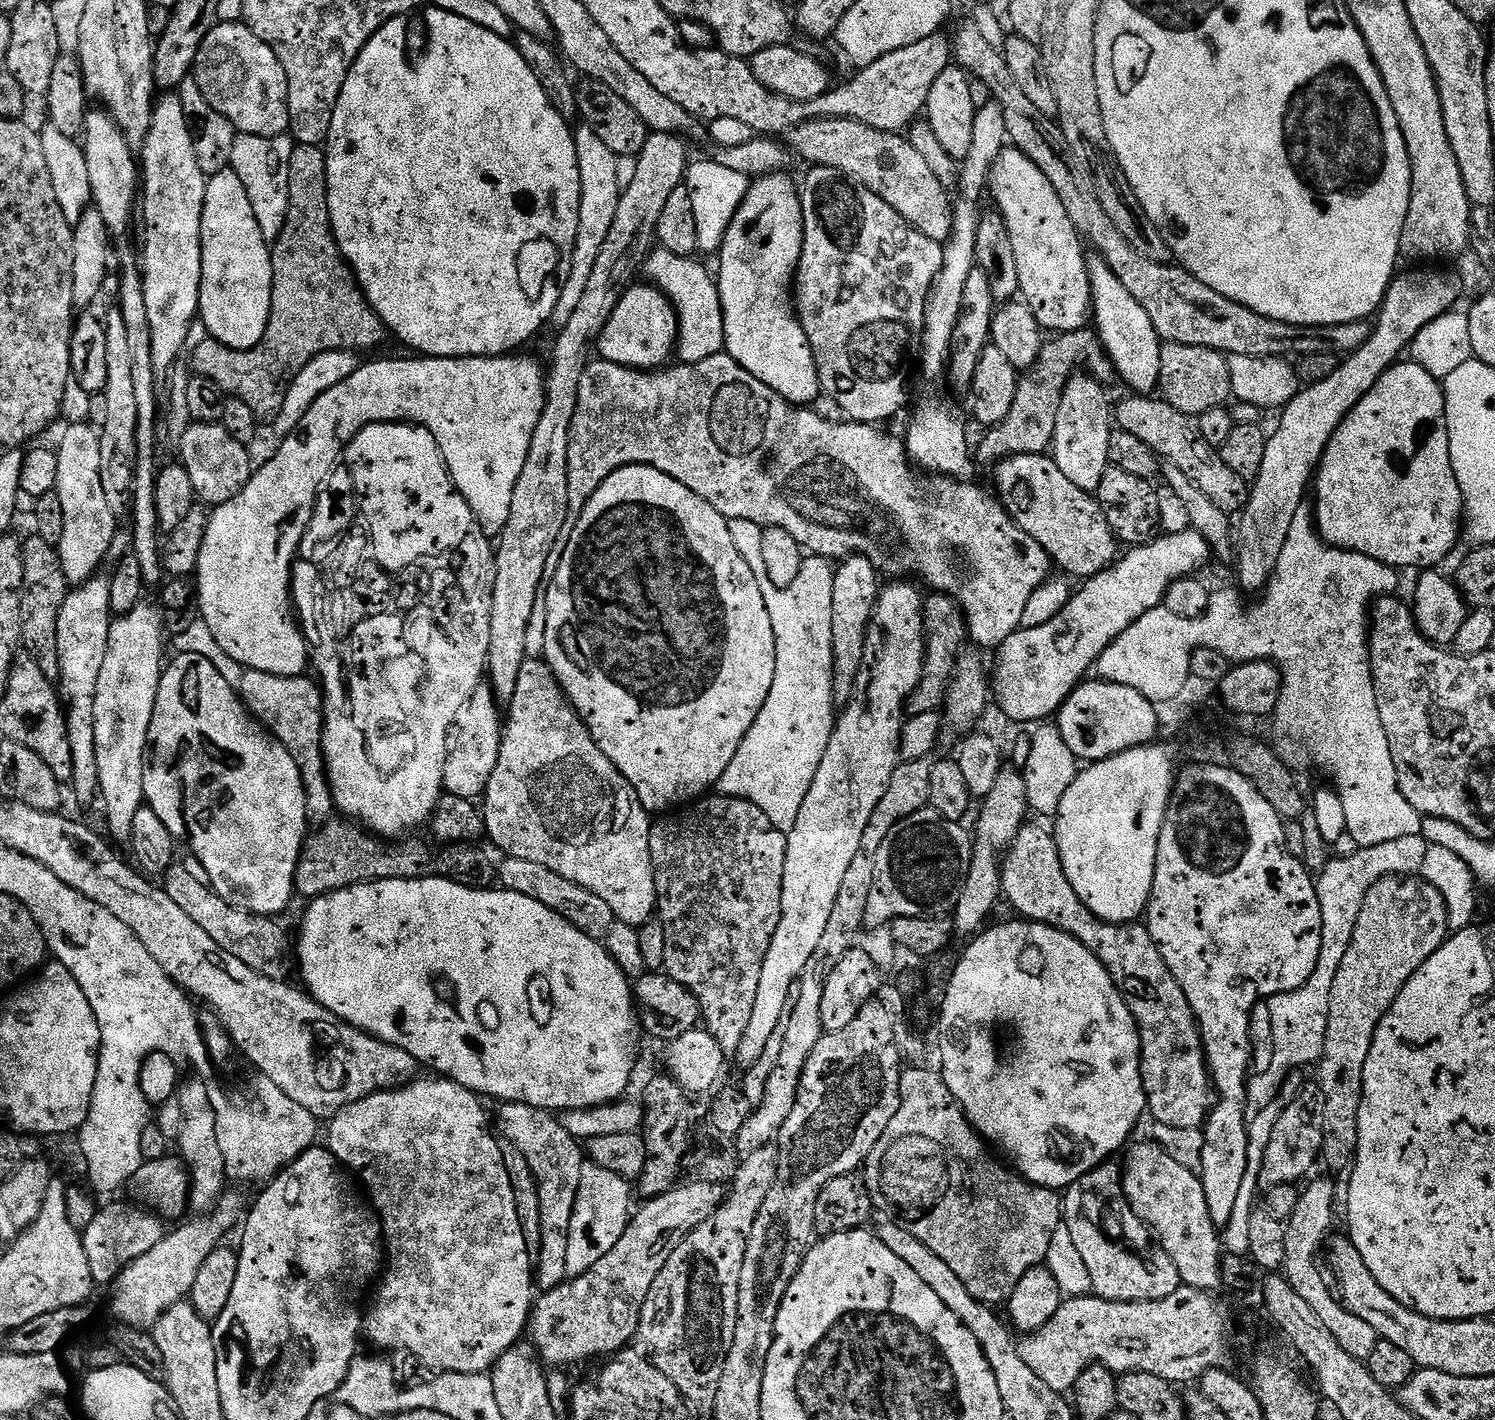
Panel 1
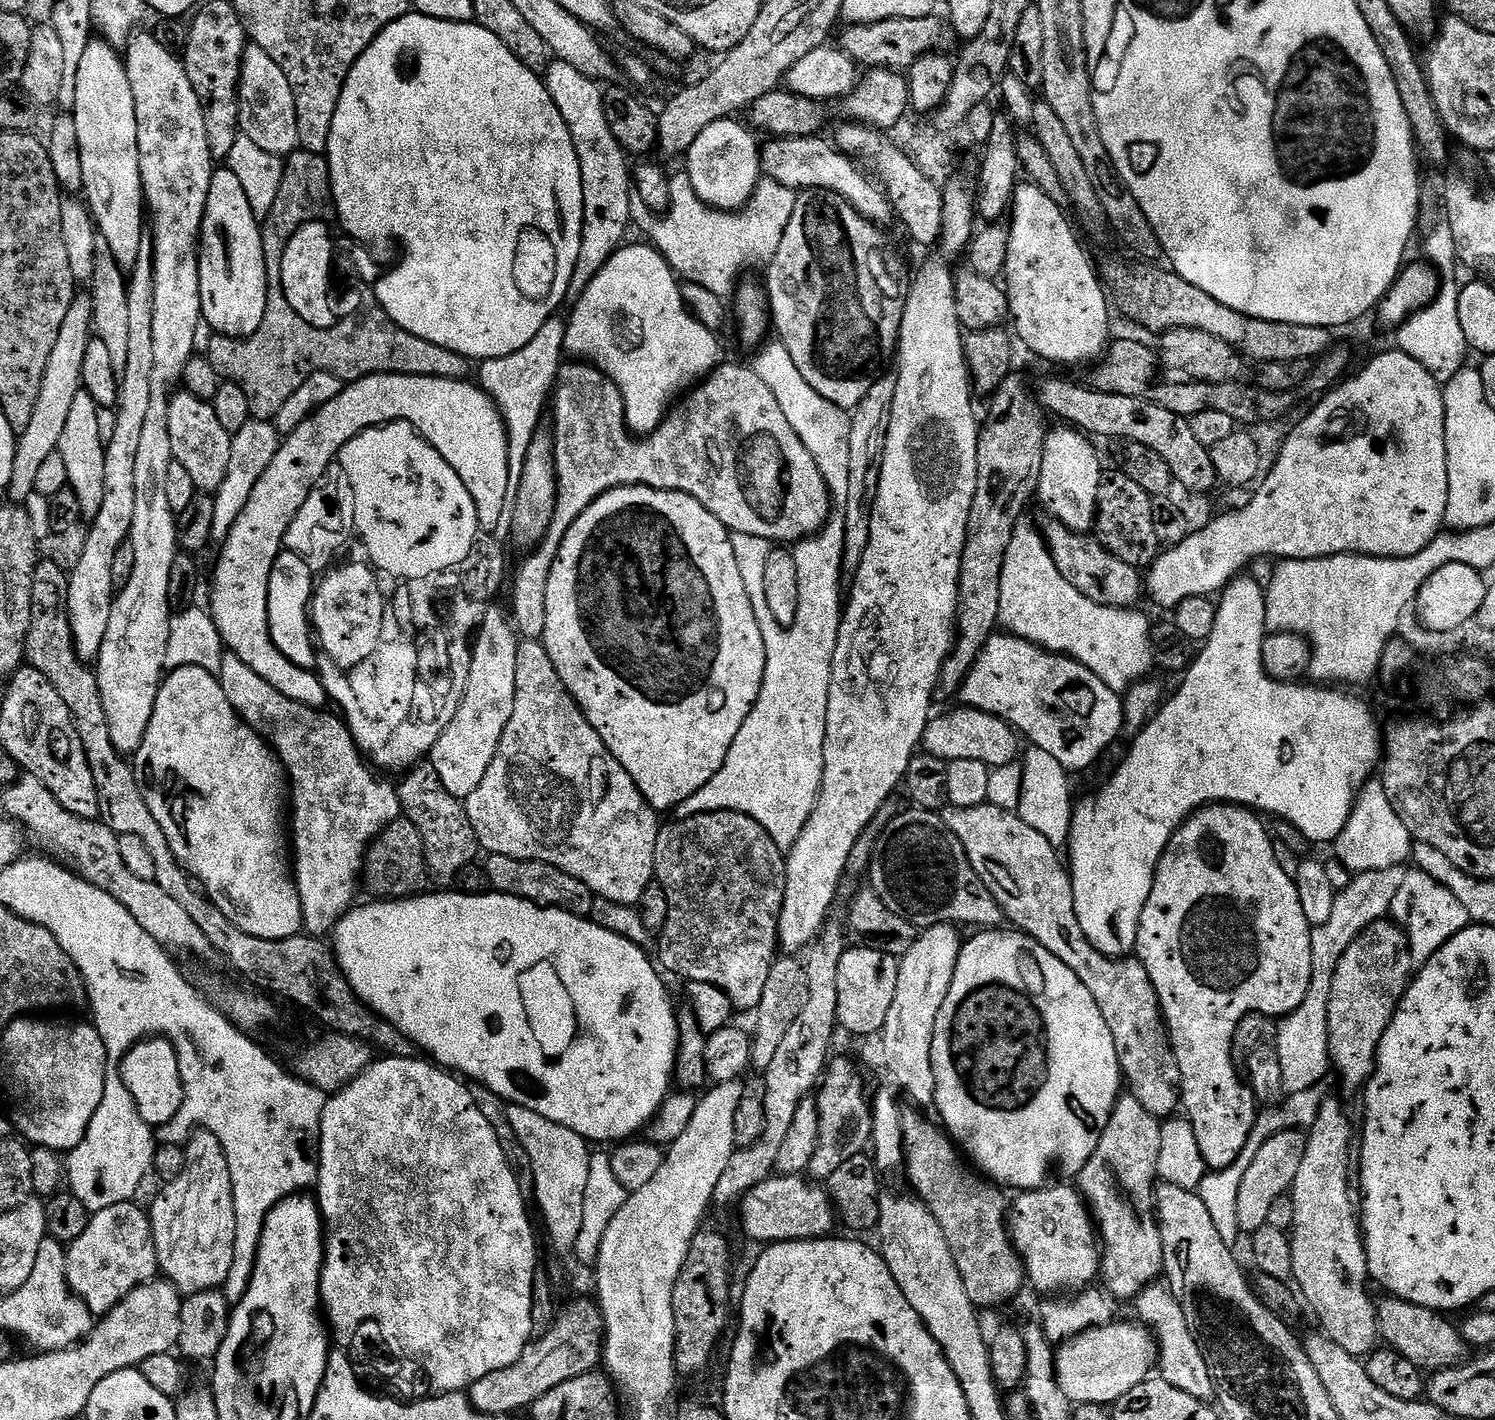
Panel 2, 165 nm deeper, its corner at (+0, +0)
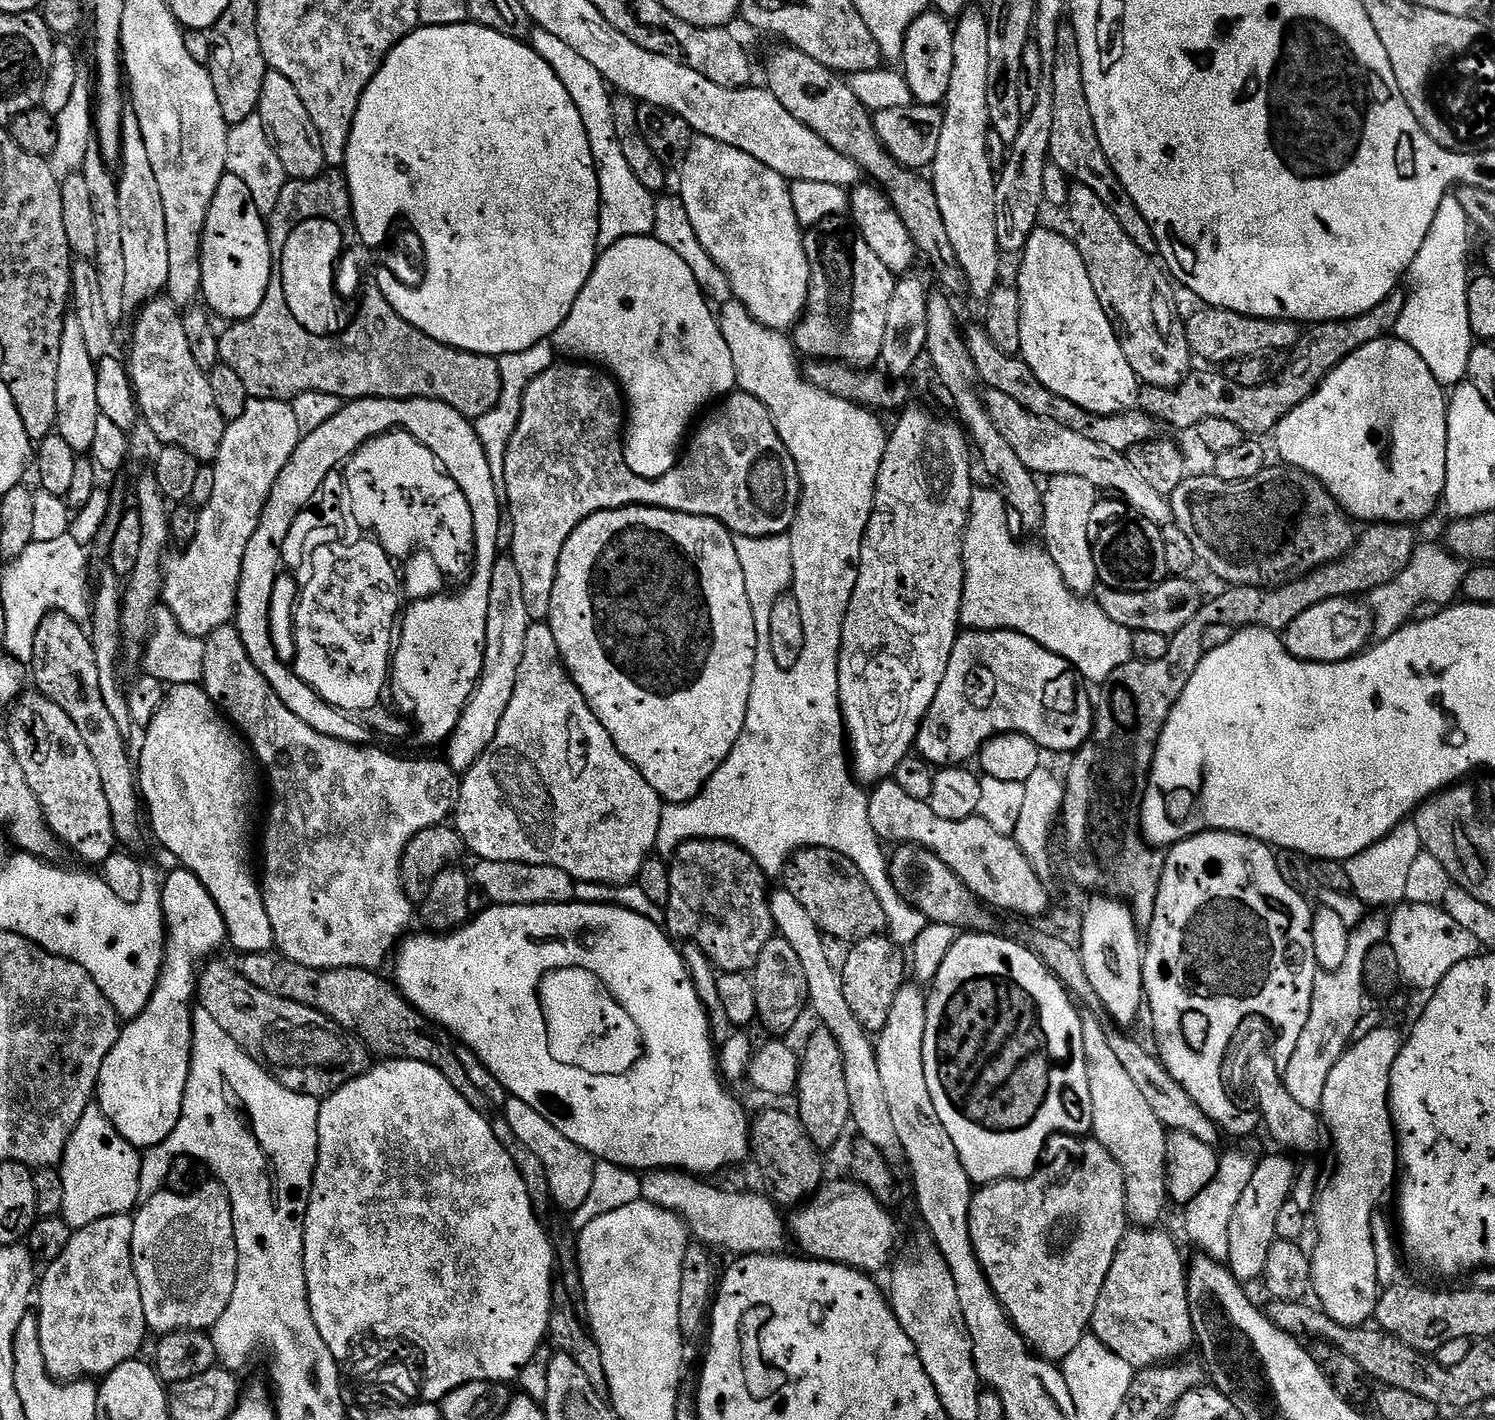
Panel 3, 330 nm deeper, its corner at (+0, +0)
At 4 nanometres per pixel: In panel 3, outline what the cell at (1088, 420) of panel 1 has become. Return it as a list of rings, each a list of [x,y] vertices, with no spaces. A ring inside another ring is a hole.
[[[1058,475],[1051,477],[1044,493],[1043,547],[1048,552],[1058,570],[1062,572],[1063,581],[1076,595],[1084,598],[1091,595],[1099,585],[1097,567],[1094,566],[1092,545],[1093,533],[1090,534],[1092,518],[1096,508],[1098,489],[1086,478],[1078,475]]]

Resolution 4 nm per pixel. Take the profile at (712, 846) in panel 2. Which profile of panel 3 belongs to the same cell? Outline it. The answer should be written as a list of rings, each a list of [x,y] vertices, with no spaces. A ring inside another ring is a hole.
[[[687,840],[675,856],[671,857],[668,864],[669,882],[670,882],[670,898],[666,907],[666,931],[669,936],[679,938],[681,941],[691,942],[702,946],[702,950],[706,954],[706,958],[710,958],[710,962],[715,964],[721,973],[725,972],[747,972],[751,973],[758,962],[759,954],[762,953],[766,942],[771,940],[776,932],[776,923],[770,914],[770,895],[769,889],[764,889],[770,884],[769,877],[764,875],[764,871],[758,866],[758,862],[754,862],[754,858],[746,850],[742,850],[730,840]]]

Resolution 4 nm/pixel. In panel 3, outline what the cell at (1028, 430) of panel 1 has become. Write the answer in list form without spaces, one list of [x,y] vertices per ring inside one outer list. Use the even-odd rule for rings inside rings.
[[[1397,290],[1386,298],[1382,298],[1382,302],[1378,302],[1378,306],[1374,306],[1374,310],[1366,310],[1366,314],[1358,314],[1354,318],[1345,320],[1326,320],[1311,325],[1301,335],[1300,343],[1291,349],[1288,364],[1282,370],[1282,374],[1278,374],[1278,378],[1274,378],[1268,384],[1238,386],[1238,382],[1230,382],[1230,378],[1226,378],[1223,371],[1193,371],[1188,379],[1183,380],[1176,388],[1141,387],[1138,401],[1139,411],[1145,412],[1147,416],[1151,416],[1153,420],[1162,424],[1163,422],[1173,424],[1176,428],[1188,428],[1188,430],[1195,429],[1196,425],[1201,424],[1206,418],[1226,418],[1226,422],[1234,422],[1234,426],[1241,428],[1249,437],[1264,438],[1267,432],[1268,435],[1275,433],[1278,422],[1282,422],[1282,418],[1286,418],[1286,414],[1290,414],[1290,410],[1294,410],[1294,406],[1306,402],[1306,398],[1310,398],[1310,394],[1314,394],[1314,390],[1318,390],[1321,382],[1343,360],[1350,358],[1350,354],[1354,354],[1354,350],[1362,350],[1362,346],[1366,346],[1370,342],[1391,337],[1398,326],[1398,318],[1402,318],[1402,310],[1407,301],[1407,295],[1403,291]]]

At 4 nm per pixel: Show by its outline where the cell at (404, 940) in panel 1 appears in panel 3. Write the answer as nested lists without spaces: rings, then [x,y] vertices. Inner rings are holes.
[[[573,902],[571,904],[523,904],[522,906],[506,906],[505,904],[497,904],[487,908],[486,911],[473,915],[463,928],[457,928],[447,934],[424,934],[428,936],[412,936],[409,935],[395,949],[394,964],[396,960],[396,976],[394,975],[394,983],[399,988],[401,994],[407,998],[418,1011],[428,1020],[439,1024],[445,1032],[451,1034],[463,1047],[469,1048],[474,1054],[478,1054],[478,1058],[488,1070],[490,1074],[494,1074],[494,1078],[498,1078],[498,1082],[502,1082],[505,1093],[511,1099],[526,1102],[526,1106],[534,1106],[534,1110],[538,1110],[538,1114],[542,1114],[542,1118],[546,1118],[550,1122],[554,1122],[554,1126],[558,1126],[558,1130],[562,1130],[562,1134],[566,1134],[566,1138],[570,1138],[570,1142],[574,1142],[578,1146],[582,1146],[582,1150],[586,1150],[597,1161],[606,1164],[617,1164],[623,1168],[631,1168],[637,1173],[643,1174],[658,1168],[670,1168],[679,1170],[689,1174],[695,1174],[700,1178],[708,1178],[711,1172],[720,1172],[727,1164],[740,1164],[744,1159],[750,1156],[750,1116],[744,1113],[744,1108],[727,1092],[725,1081],[722,1079],[718,1071],[718,1048],[712,1045],[712,1035],[714,1029],[712,1021],[708,1019],[708,1011],[704,1008],[704,1004],[700,1001],[700,992],[694,986],[694,982],[690,978],[690,974],[684,965],[684,958],[679,947],[675,948],[673,937],[669,936],[667,931],[661,925],[650,922],[650,918],[642,918],[642,914],[634,914],[634,910],[626,910],[619,908],[613,904],[582,904]]]

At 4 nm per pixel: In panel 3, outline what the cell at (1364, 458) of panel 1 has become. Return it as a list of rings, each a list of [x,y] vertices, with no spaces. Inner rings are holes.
[[[1385,338],[1375,340],[1362,350],[1354,350],[1350,358],[1343,360],[1337,368],[1334,369],[1321,382],[1318,390],[1306,398],[1282,422],[1278,422],[1274,433],[1276,439],[1276,452],[1281,461],[1290,465],[1292,468],[1302,470],[1314,478],[1318,478],[1324,484],[1324,489],[1330,493],[1340,507],[1352,517],[1353,521],[1361,522],[1379,522],[1381,524],[1410,524],[1419,525],[1419,520],[1424,520],[1444,499],[1444,487],[1446,486],[1446,446],[1448,445],[1448,400],[1446,399],[1445,389],[1436,381],[1434,374],[1430,374],[1430,366],[1418,358],[1418,350],[1406,346],[1406,342],[1395,338]]]

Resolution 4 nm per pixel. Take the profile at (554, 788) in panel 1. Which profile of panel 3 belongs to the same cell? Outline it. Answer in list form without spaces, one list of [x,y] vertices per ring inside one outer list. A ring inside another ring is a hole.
[[[547,622],[529,623],[526,630],[526,650],[522,654],[522,666],[518,666],[518,682],[514,686],[514,698],[510,698],[510,706],[506,706],[506,714],[502,714],[498,734],[494,734],[494,742],[478,758],[473,768],[463,773],[460,782],[460,797],[456,799],[454,809],[454,827],[464,840],[464,847],[473,852],[480,860],[490,862],[522,862],[534,866],[554,866],[558,870],[566,870],[573,880],[581,884],[630,884],[637,879],[643,863],[653,855],[658,838],[658,822],[662,818],[664,804],[660,795],[642,778],[633,764],[614,746],[606,726],[594,714],[592,707],[586,702],[582,690],[572,680],[572,675],[564,667],[560,657],[558,642],[554,642],[554,630]]]

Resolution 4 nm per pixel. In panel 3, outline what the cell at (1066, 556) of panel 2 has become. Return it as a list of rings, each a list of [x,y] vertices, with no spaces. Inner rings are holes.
[[[1169,578],[1154,586],[1149,592],[1127,592],[1117,588],[1097,587],[1094,592],[1094,604],[1106,618],[1114,618],[1118,626],[1134,633],[1138,630],[1154,630],[1158,634],[1171,638],[1194,614],[1198,614],[1202,595],[1188,578]]]

